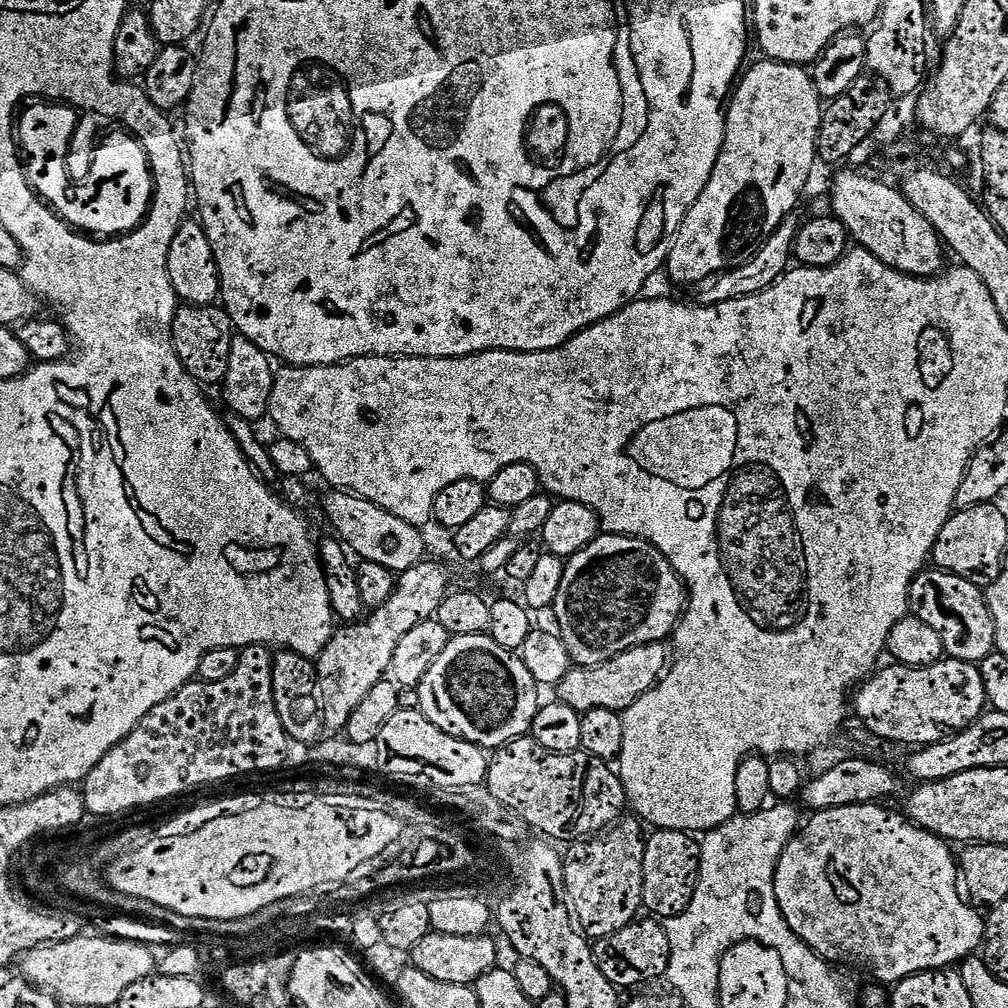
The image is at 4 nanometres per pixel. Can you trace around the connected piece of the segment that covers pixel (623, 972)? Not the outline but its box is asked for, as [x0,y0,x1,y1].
[594,918,670,990]

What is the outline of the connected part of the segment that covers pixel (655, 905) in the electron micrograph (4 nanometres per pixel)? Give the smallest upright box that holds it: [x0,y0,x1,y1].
[642,828,700,917]

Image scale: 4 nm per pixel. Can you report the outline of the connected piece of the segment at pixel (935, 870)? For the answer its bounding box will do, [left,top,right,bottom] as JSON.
[774,802,986,986]

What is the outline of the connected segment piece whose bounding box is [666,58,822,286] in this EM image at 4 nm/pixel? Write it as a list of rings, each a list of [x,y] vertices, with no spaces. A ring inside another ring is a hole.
[[[767,58],[761,59],[761,61],[761,64],[754,65],[752,69],[749,67],[739,77],[738,87],[731,93],[724,121],[724,144],[720,147],[718,162],[710,174],[710,182],[706,182],[698,202],[694,202],[694,206],[690,206],[690,210],[686,214],[686,218],[682,222],[682,226],[672,243],[672,249],[668,255],[666,273],[668,272],[669,278],[676,284],[703,285],[705,282],[719,276],[721,272],[729,272],[731,268],[737,268],[739,264],[745,264],[750,257],[758,254],[758,250],[770,239],[774,234],[774,230],[778,230],[778,226],[782,221],[789,219],[793,215],[792,211],[795,210],[796,203],[799,202],[800,195],[803,194],[804,187],[807,186],[808,179],[812,176],[812,167],[818,164],[816,140],[820,137],[822,101],[816,92],[811,75],[799,64],[780,64],[777,60],[769,60]]]

